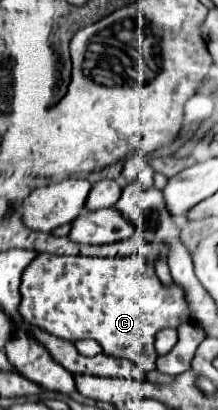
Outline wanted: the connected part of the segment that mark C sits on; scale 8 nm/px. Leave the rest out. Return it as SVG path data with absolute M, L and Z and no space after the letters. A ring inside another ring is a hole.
M38 254L38 258L24 270L20 294L22 294L20 314L28 324L68 342L92 338L102 346L106 356L128 358L144 372L156 368L158 354L154 350L154 336L164 328L178 328L180 324L192 320L182 286L176 282L168 286L162 284L154 272L154 266L146 262L144 254L134 254L124 258Z

